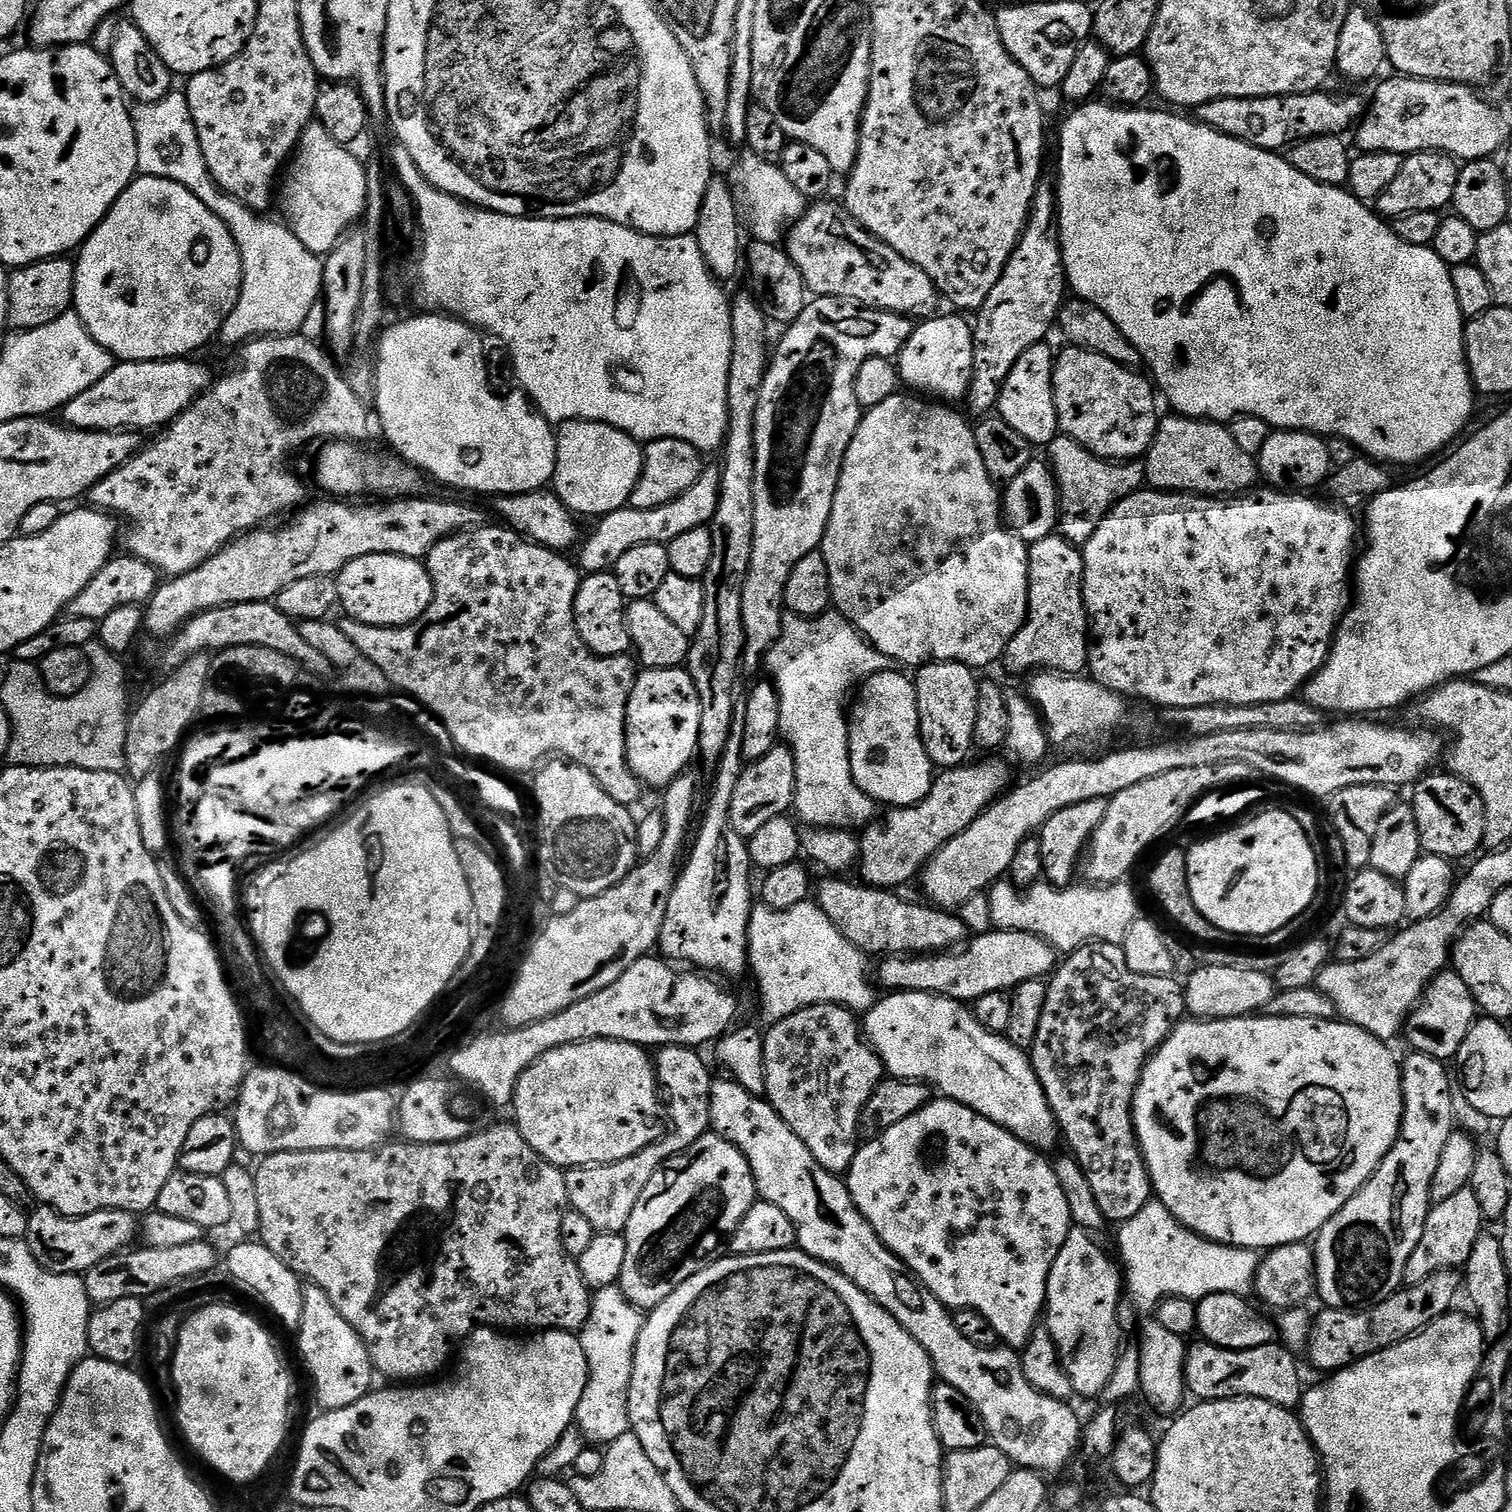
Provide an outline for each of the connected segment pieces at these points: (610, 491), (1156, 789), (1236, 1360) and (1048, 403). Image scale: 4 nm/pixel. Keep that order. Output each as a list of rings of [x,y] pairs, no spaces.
[[[568,420],[556,432],[556,469],[551,487],[577,517],[609,516],[631,501],[643,465],[644,449],[633,436],[602,422]]]
[[[1230,762],[1222,766],[1198,766],[1198,770],[1170,770],[1170,774],[1158,774],[1158,778],[1146,778],[1146,782],[1138,782],[1138,786],[1130,786],[1130,790],[1122,790],[1122,794],[1113,796],[1108,801],[1106,818],[1102,818],[1102,826],[1094,830],[1092,842],[1086,849],[1086,859],[1082,864],[1082,876],[1092,886],[1118,884],[1136,864],[1136,859],[1151,846],[1155,840],[1160,840],[1175,824],[1179,825],[1184,815],[1191,810],[1193,804],[1207,792],[1214,792],[1218,788],[1239,784],[1241,780],[1249,779],[1253,775],[1252,768],[1242,762]]]
[[[1273,1342],[1256,1349],[1224,1349],[1210,1343],[1197,1343],[1187,1349],[1184,1370],[1187,1391],[1196,1395],[1197,1401],[1242,1400],[1249,1396],[1283,1408],[1299,1409],[1300,1368],[1296,1365],[1297,1357],[1283,1343]]]
[[[1048,342],[1035,344],[1026,350],[1026,354],[1022,354],[1022,358],[1018,358],[1018,362],[1014,362],[1014,370],[1010,370],[1002,386],[998,415],[1010,422],[1010,426],[1014,426],[1014,430],[1018,430],[1018,434],[1022,434],[1022,438],[1026,438],[1033,446],[1047,446],[1060,432],[1052,389],[1055,365],[1054,348],[1052,352]]]

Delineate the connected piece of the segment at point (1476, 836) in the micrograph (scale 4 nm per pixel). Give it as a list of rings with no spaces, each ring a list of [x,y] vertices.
[[[1451,774],[1432,775],[1417,780],[1414,785],[1416,793],[1410,797],[1414,818],[1418,818],[1421,849],[1429,856],[1440,856],[1453,862],[1467,856],[1475,857],[1481,851],[1486,834],[1486,810],[1478,790]]]

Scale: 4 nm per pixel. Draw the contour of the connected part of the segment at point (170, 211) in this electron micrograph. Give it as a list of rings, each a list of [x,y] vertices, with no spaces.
[[[137,175],[136,179],[129,184],[128,189],[116,199],[114,206],[102,218],[100,225],[80,245],[78,255],[80,257],[75,257],[74,260],[76,266],[76,285],[72,295],[74,310],[79,314],[86,331],[120,362],[126,360],[174,360],[196,354],[192,352],[198,351],[203,344],[208,344],[211,340],[215,341],[219,337],[220,328],[226,322],[226,318],[232,313],[234,306],[238,306],[238,298],[244,281],[244,267],[240,251],[230,230],[222,222],[222,218],[218,218],[218,214],[211,212],[198,197],[190,194],[190,190],[186,190],[186,186],[166,178]]]

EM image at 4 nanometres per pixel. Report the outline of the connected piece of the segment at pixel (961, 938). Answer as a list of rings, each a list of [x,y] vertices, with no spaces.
[[[824,878],[815,885],[814,900],[820,909],[834,922],[834,926],[858,950],[872,958],[935,954],[947,952],[965,943],[968,928],[959,920],[959,915],[923,903],[911,904],[900,894],[883,888],[851,884],[848,878]]]

